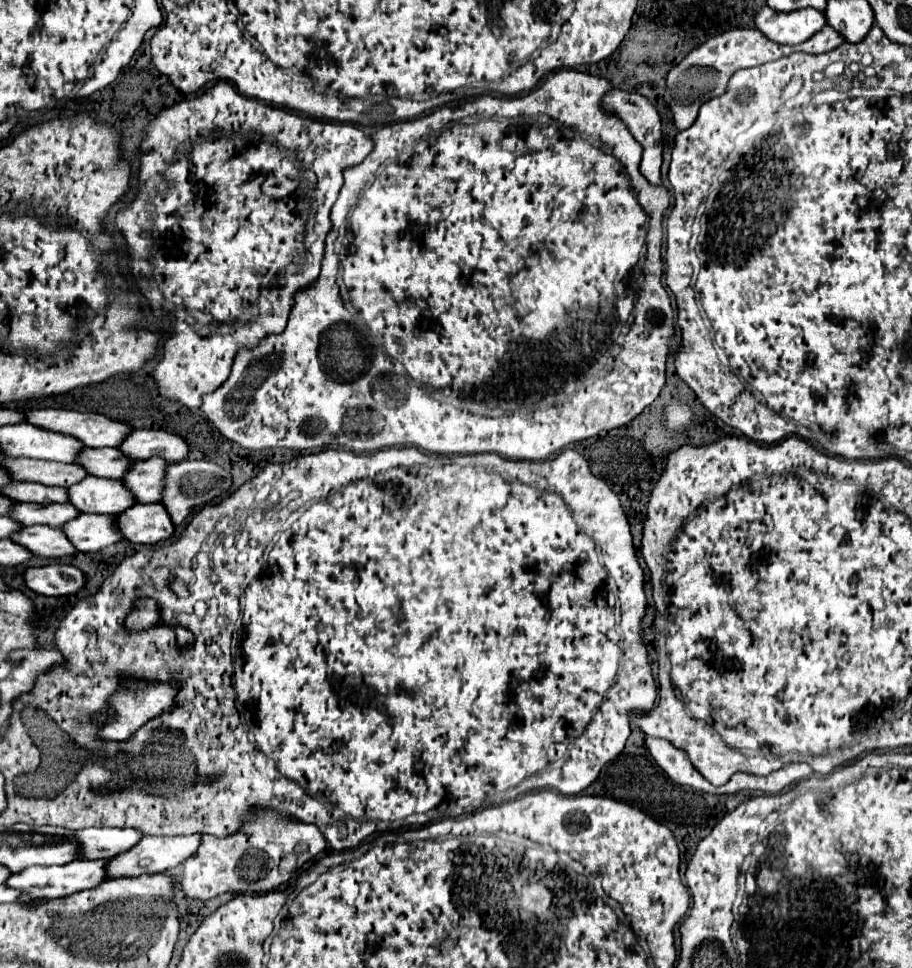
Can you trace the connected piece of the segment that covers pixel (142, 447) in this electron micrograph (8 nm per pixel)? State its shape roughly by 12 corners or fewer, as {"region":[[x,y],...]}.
{"region":[[134,429],[118,445],[132,459],[186,459],[188,445],[166,431]]}

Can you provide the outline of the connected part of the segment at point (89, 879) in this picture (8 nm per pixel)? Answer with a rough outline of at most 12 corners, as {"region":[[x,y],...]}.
{"region":[[106,859],[28,867],[6,879],[20,903],[100,885]]}

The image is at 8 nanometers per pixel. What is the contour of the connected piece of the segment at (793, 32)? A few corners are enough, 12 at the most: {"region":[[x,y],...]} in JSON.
{"region":[[760,7],[754,27],[770,41],[798,45],[826,25],[824,13]]}

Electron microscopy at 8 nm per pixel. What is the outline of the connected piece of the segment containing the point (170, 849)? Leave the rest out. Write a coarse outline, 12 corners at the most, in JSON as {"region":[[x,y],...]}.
{"region":[[198,833],[144,837],[108,861],[108,879],[164,873],[188,859]]}

